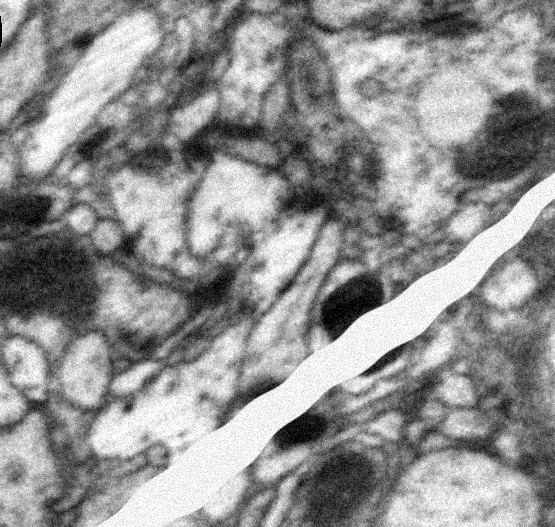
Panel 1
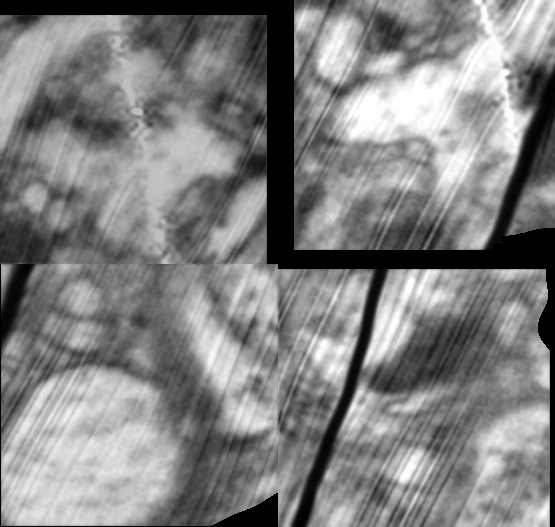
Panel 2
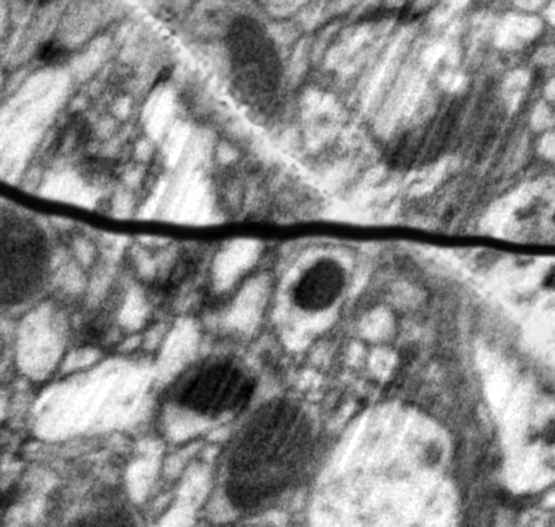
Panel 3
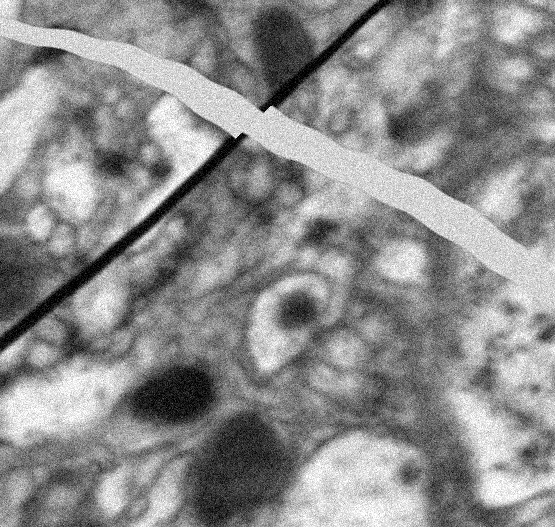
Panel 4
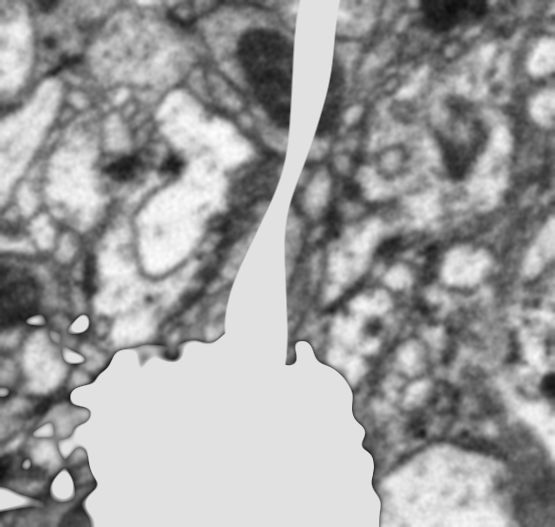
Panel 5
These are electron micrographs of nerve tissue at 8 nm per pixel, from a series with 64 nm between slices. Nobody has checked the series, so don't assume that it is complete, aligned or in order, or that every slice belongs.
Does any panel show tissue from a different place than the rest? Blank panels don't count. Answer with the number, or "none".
none

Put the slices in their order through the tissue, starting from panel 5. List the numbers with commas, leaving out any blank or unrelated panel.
5, 4, 3, 2, 1

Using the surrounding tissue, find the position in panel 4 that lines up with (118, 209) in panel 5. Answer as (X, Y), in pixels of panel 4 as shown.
(111, 207)

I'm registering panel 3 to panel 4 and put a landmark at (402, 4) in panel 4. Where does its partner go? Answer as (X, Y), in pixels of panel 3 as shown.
(387, 21)

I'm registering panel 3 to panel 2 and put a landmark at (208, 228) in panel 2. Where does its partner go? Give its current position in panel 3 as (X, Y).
(211, 253)

